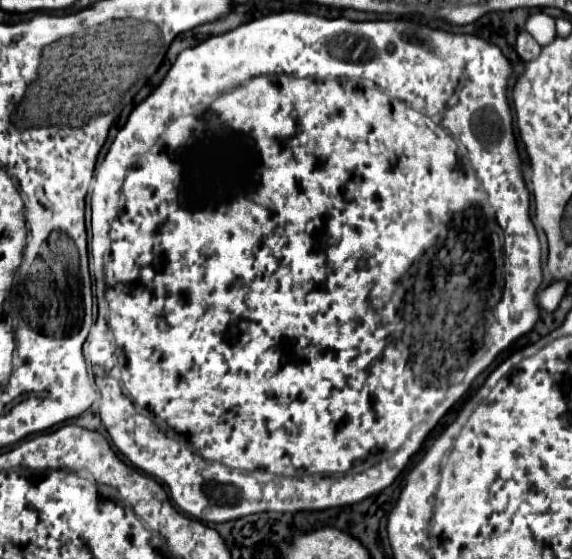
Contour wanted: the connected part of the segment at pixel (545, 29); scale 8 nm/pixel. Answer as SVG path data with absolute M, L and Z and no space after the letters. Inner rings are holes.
M534 14L534 16L530 16L524 28L534 36L534 40L536 40L540 46L550 44L550 42L556 38L554 18L550 18L550 16L546 16L546 14Z

